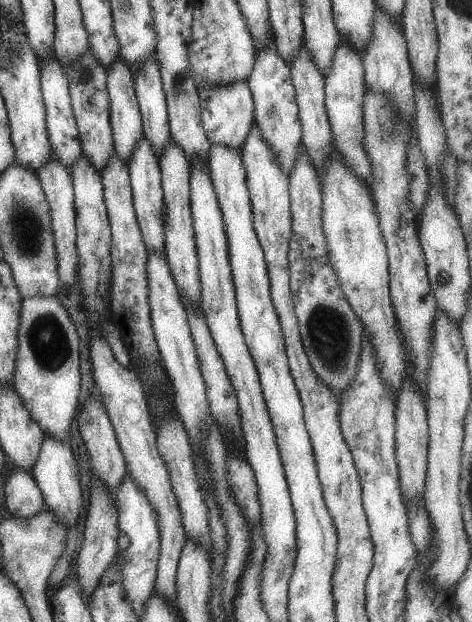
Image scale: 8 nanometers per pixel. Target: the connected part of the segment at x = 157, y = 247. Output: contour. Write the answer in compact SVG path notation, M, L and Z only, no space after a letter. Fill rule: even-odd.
M141 136L137 139L135 147L131 149L131 155L127 157L128 176L132 195L132 206L135 212L137 225L139 226L146 251L164 254L163 247L163 193L160 185L160 169L155 159L151 143Z

